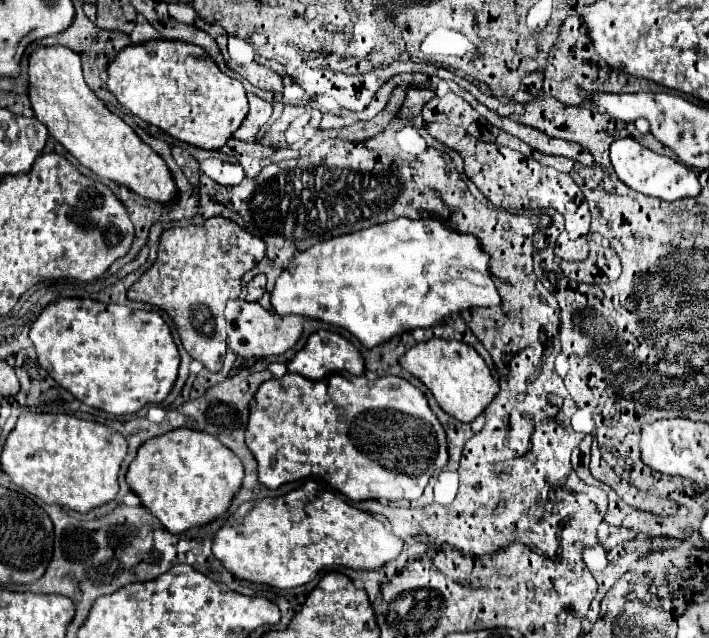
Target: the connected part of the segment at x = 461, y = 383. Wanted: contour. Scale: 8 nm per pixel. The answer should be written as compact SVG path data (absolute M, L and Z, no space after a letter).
M441 338L419 342L405 356L401 356L399 362L407 372L419 378L435 394L443 412L461 422L473 422L499 392L499 384L491 376L485 360L465 342Z

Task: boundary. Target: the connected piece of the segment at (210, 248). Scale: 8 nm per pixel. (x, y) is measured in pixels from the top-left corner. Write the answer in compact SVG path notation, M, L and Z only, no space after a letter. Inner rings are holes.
M209 218L201 226L165 230L155 264L129 288L129 300L153 304L169 314L191 358L219 372L225 358L225 302L239 298L241 278L265 256L265 242L227 218Z

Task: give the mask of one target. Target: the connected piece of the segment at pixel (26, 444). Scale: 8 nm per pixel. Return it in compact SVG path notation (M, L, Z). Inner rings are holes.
M23 412L3 446L1 468L9 474L15 486L41 498L43 502L87 514L115 500L119 492L117 474L125 456L125 436L109 426L79 420L69 414Z

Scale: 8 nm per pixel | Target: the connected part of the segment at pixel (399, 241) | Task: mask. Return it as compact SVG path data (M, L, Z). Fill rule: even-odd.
M395 218L385 224L343 234L299 252L277 278L271 292L277 314L301 314L349 330L365 348L389 342L393 336L417 328L431 328L461 310L501 306L501 296L491 280L489 256L471 232L447 228L439 218Z

